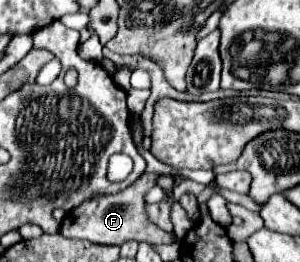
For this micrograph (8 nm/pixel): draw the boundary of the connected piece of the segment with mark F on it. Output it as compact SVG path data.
M144 173L136 183L132 183L130 187L126 187L124 191L120 191L116 195L102 195L102 197L94 197L94 199L82 203L74 211L66 213L66 217L60 225L60 233L66 239L88 239L88 241L100 243L100 245L122 245L126 241L172 243L174 237L166 231L162 231L156 223L152 223L146 213L144 197L156 185L158 177L162 177L162 175Z

